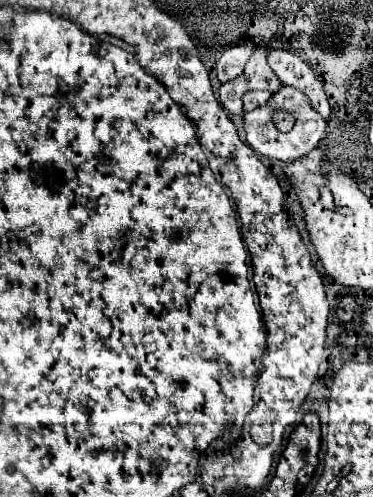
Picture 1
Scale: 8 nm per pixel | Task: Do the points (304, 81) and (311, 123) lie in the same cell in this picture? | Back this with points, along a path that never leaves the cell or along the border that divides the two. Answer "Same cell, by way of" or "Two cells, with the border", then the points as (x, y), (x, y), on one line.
Two cells, with the border (284, 86), (294, 87), (294, 89), (304, 93), (312, 108), (319, 115), (326, 118)

